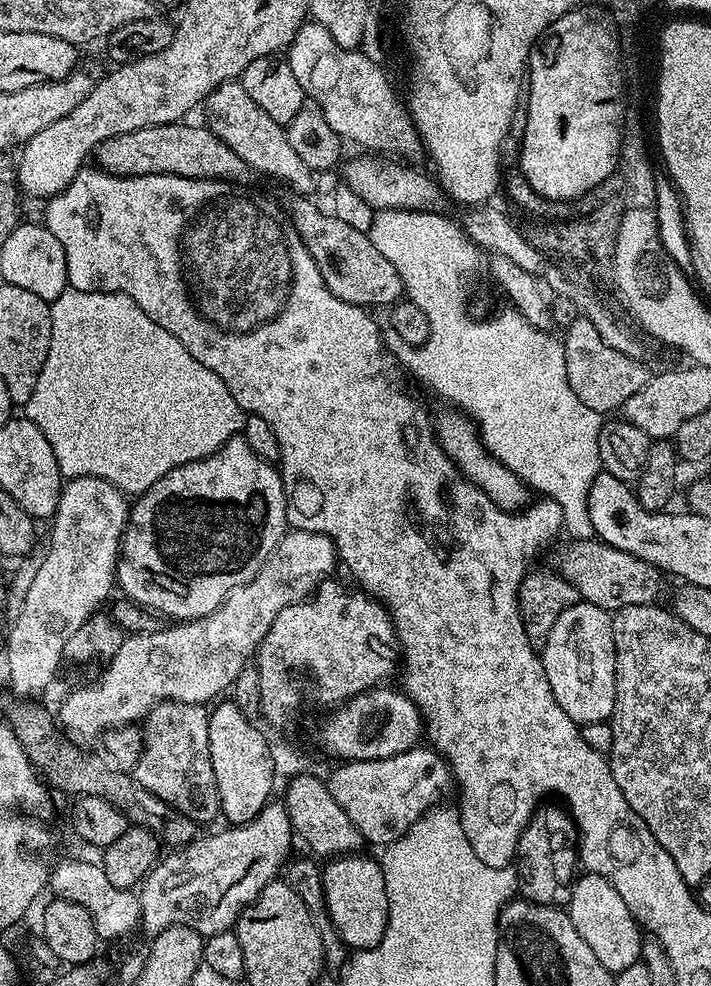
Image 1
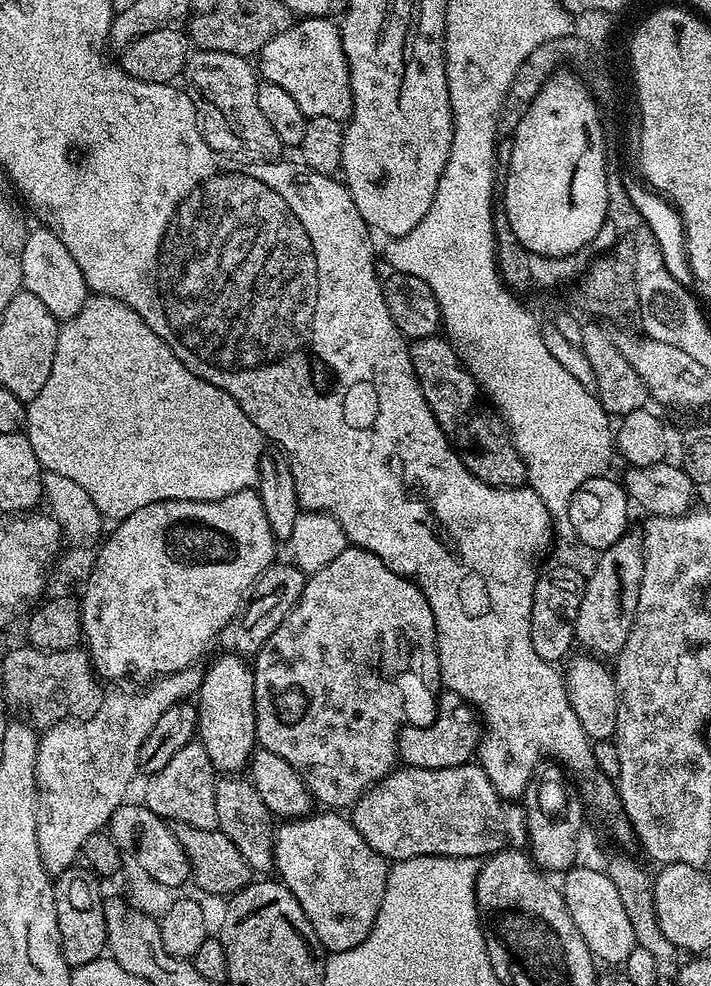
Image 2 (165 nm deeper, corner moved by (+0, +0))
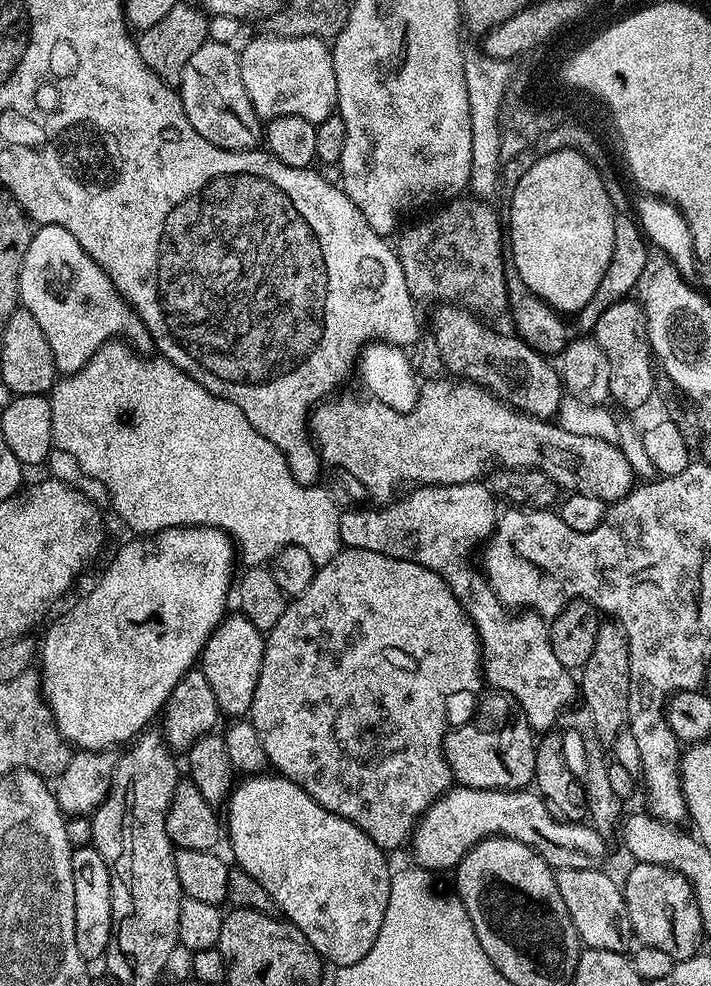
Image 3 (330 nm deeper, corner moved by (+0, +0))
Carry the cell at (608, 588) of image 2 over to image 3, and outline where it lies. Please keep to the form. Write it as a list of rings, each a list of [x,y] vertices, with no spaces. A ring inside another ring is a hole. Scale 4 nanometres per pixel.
[[[601,623],[598,638],[594,642],[594,652],[584,663],[578,676],[578,692],[584,695],[586,715],[594,718],[596,733],[604,742],[616,739],[619,732],[625,731],[628,722],[628,703],[630,702],[630,658],[628,657],[628,639],[619,624]]]

